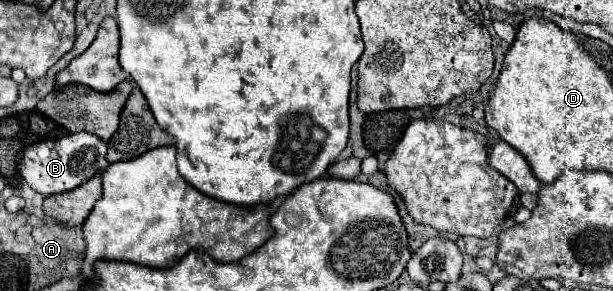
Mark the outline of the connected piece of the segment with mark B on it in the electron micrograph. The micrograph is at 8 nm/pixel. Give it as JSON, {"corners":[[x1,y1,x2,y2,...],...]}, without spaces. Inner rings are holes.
{"corners":[[87,132,67,134,57,140,43,140,29,146,23,152,23,158,19,160,19,174,35,192,43,196,61,194,93,178,99,172,99,156,101,156,101,172,103,172,109,166,105,154,107,154,107,144,95,134,87,134]]}

